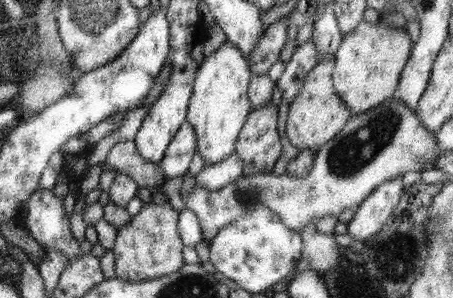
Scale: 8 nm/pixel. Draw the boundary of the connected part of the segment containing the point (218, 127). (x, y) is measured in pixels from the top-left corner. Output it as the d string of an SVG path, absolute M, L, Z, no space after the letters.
M226 41L216 52L204 57L195 76L194 93L189 102L186 122L194 127L197 153L205 165L219 163L235 154L239 132L254 110L248 97L253 76L246 54L231 42Z

